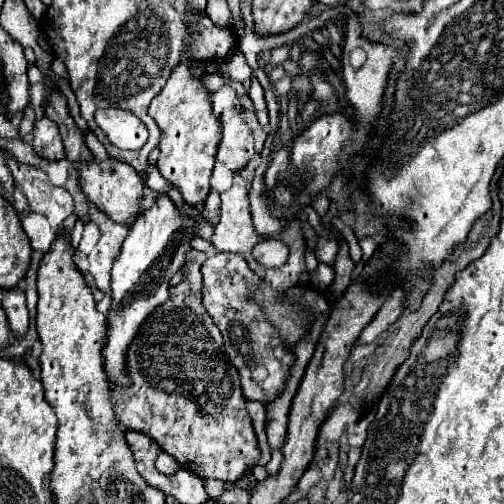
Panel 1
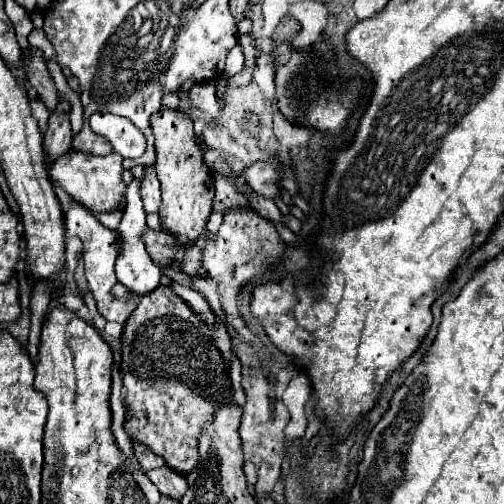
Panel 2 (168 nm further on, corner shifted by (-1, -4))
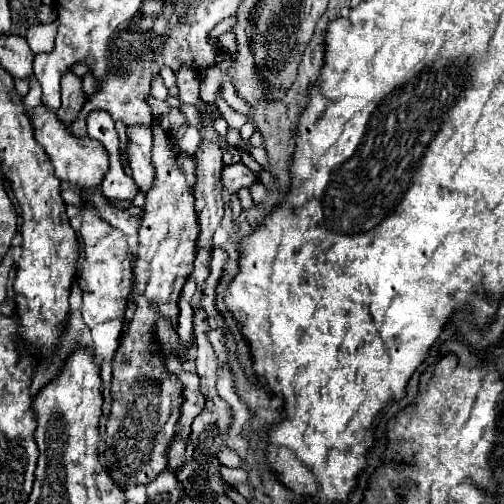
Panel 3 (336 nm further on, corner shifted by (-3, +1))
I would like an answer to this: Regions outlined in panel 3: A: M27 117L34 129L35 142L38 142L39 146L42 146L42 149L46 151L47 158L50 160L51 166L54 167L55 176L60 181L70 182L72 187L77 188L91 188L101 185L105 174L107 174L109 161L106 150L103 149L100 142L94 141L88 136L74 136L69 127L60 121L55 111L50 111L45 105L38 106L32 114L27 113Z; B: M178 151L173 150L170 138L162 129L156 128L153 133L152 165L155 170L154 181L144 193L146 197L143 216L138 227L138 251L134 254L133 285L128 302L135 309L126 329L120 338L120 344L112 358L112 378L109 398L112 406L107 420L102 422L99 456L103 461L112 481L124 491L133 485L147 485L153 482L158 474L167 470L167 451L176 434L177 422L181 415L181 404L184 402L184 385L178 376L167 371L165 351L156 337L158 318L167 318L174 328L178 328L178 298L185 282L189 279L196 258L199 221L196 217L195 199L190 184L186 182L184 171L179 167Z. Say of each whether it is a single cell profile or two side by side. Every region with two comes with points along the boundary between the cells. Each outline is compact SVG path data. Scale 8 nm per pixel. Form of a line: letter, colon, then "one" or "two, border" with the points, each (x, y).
A: one
B: one

